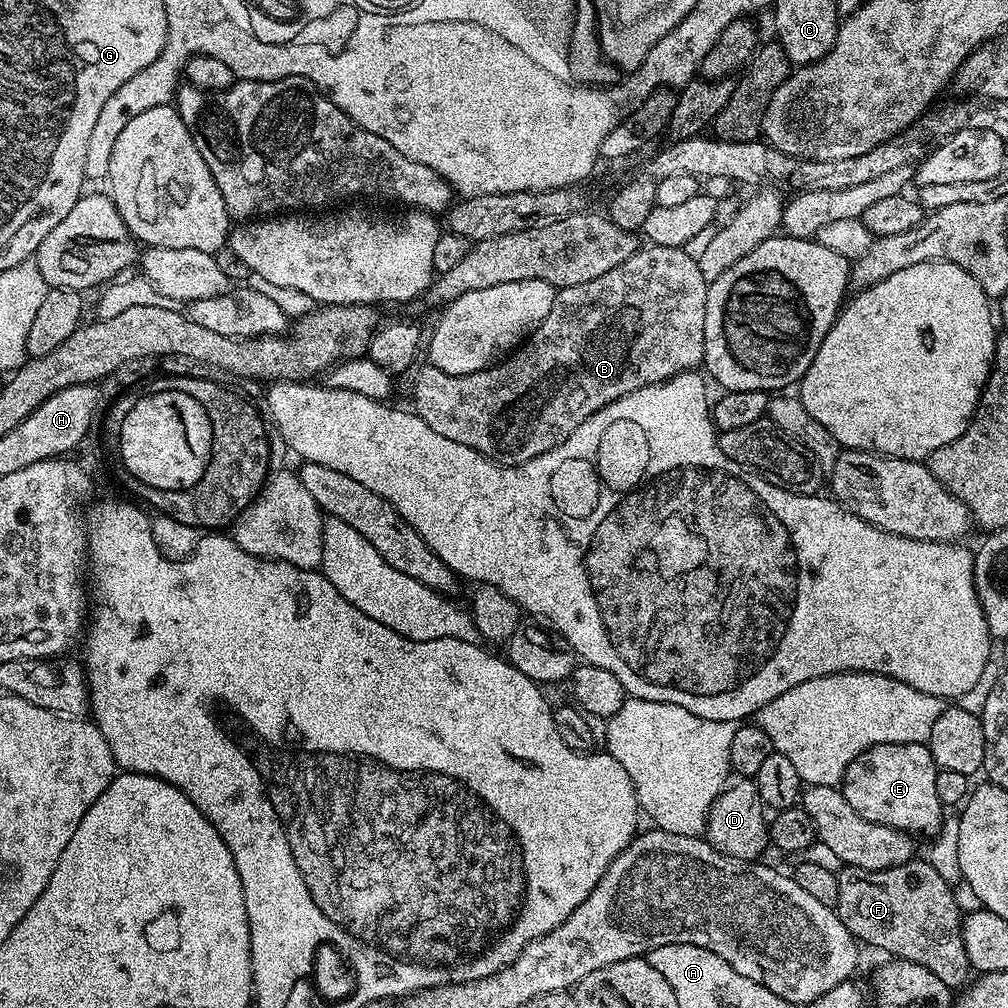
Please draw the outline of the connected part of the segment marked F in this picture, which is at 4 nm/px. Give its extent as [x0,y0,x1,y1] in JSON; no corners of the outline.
[837,858,972,990]

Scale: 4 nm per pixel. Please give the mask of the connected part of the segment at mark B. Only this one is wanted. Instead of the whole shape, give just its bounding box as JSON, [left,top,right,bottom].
[410,246,709,464]

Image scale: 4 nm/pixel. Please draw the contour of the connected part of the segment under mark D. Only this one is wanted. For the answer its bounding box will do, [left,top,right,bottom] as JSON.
[704,780,770,862]

